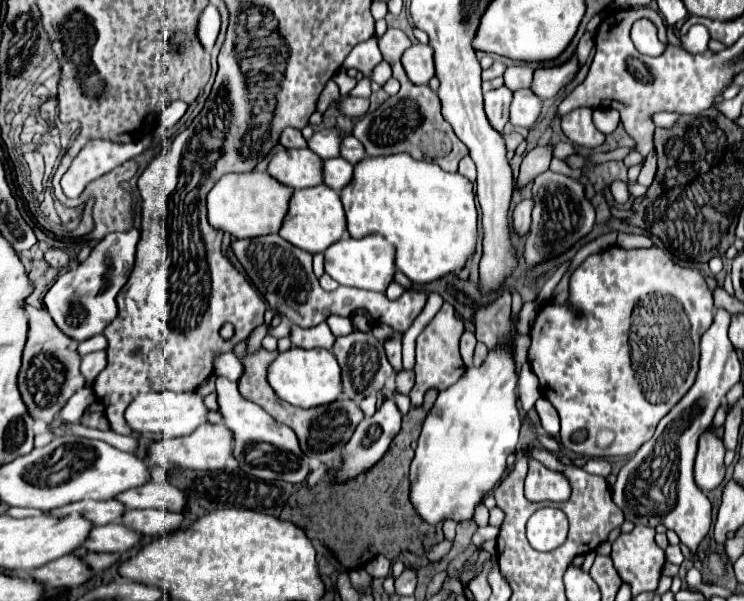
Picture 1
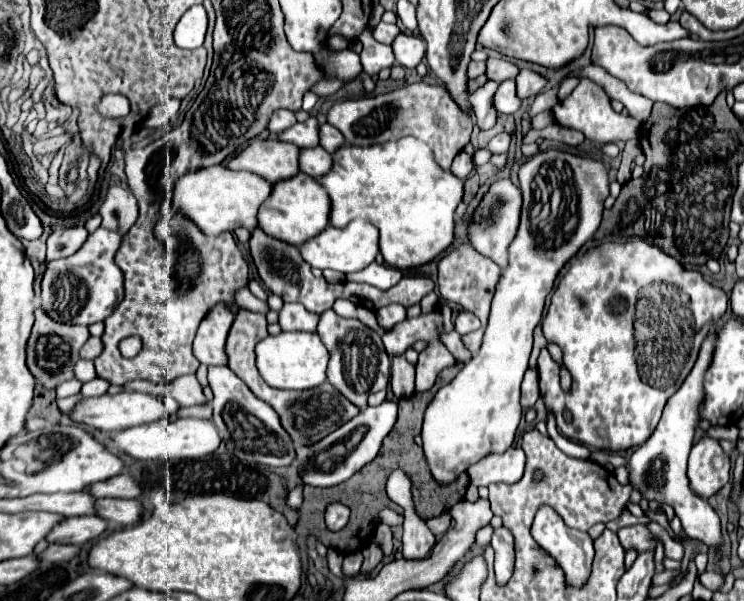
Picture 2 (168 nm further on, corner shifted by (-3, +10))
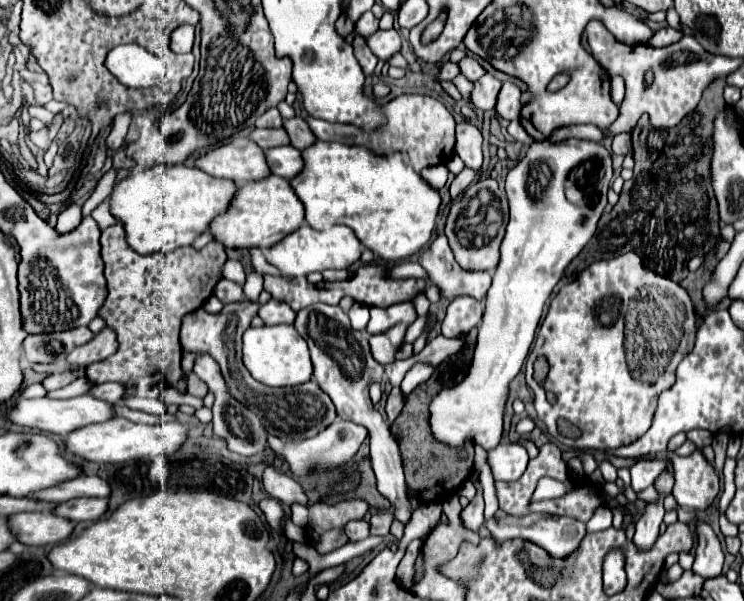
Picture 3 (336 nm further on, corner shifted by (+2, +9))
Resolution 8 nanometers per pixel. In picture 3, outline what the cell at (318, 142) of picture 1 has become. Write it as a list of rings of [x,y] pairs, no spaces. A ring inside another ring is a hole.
[[[254,129],[250,133],[252,141],[262,145],[262,149],[272,149],[280,145],[290,145],[290,137],[286,129]]]

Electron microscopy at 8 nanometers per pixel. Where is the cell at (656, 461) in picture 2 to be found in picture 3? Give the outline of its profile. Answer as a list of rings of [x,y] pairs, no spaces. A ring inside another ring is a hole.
[[[694,519],[696,521],[696,561],[692,565],[692,571],[702,575],[704,579],[710,579],[710,577],[718,577],[720,571],[722,571],[722,565],[724,565],[724,551],[722,551],[722,545],[714,533],[714,529],[700,521],[700,519]]]

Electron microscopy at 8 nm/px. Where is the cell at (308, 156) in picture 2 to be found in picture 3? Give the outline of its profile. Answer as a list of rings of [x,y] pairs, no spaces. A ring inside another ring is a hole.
[[[292,145],[268,149],[266,159],[270,161],[272,173],[286,177],[286,179],[294,179],[298,173],[302,173],[302,167],[304,167],[302,153],[298,149],[294,149]]]

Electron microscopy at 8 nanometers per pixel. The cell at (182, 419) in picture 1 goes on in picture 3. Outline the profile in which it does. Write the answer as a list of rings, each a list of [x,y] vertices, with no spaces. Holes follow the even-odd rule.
[[[82,395],[82,397],[72,397],[72,399],[50,399],[50,397],[42,397],[42,399],[18,399],[16,407],[8,413],[12,423],[18,425],[26,425],[26,427],[38,427],[42,431],[50,431],[50,433],[58,433],[58,435],[68,435],[76,429],[94,425],[94,423],[104,423],[110,419],[116,419],[116,405],[92,395]]]

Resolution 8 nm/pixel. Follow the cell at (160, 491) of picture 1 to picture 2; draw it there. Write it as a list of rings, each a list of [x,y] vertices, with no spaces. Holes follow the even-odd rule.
[[[127,474],[113,476],[111,480],[101,480],[99,484],[93,484],[85,492],[91,492],[95,498],[137,498],[141,494],[141,488],[135,484],[135,480]]]

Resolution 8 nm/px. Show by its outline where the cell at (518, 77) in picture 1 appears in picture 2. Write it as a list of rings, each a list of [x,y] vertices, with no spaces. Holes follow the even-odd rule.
[[[489,54],[487,62],[485,62],[485,76],[487,76],[489,80],[503,82],[503,80],[515,78],[517,74],[519,74],[519,68],[513,66],[513,64],[509,62],[509,58],[497,56],[497,54]]]

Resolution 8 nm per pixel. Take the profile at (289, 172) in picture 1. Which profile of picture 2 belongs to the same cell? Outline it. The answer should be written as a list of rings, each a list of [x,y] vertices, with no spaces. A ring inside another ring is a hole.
[[[251,140],[247,148],[225,164],[231,170],[247,170],[269,182],[291,178],[299,172],[299,148],[281,140]]]

